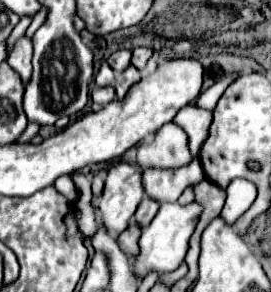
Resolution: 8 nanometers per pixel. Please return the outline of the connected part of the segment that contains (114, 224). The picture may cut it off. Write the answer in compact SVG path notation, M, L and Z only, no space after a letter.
M115 163L109 167L105 189L99 199L99 213L105 229L111 235L119 235L127 229L137 205L145 195L141 171L135 163Z

